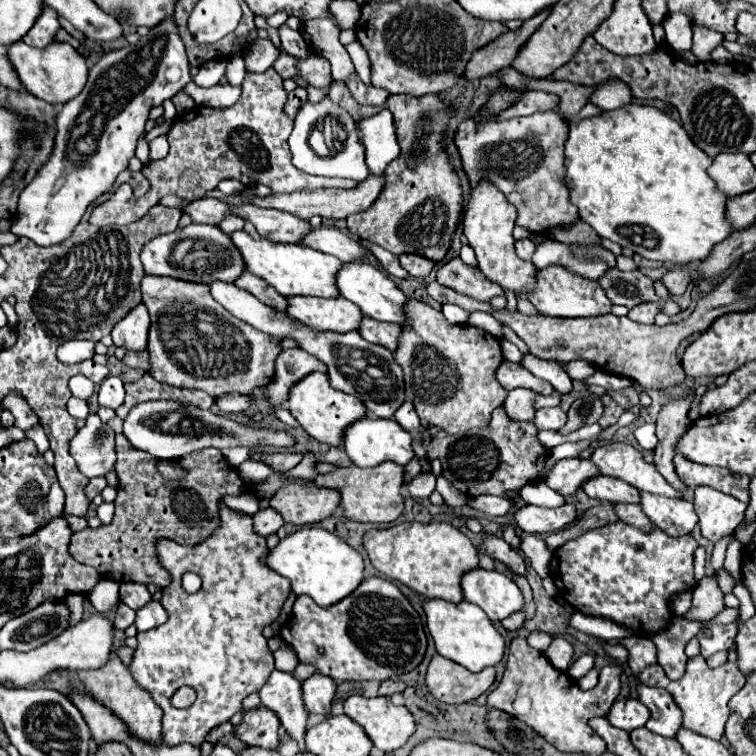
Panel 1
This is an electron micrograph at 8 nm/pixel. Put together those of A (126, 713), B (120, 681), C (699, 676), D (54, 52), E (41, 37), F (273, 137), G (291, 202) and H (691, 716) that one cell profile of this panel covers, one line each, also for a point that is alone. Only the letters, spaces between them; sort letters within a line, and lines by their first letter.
A B
C H
D
E
F
G

